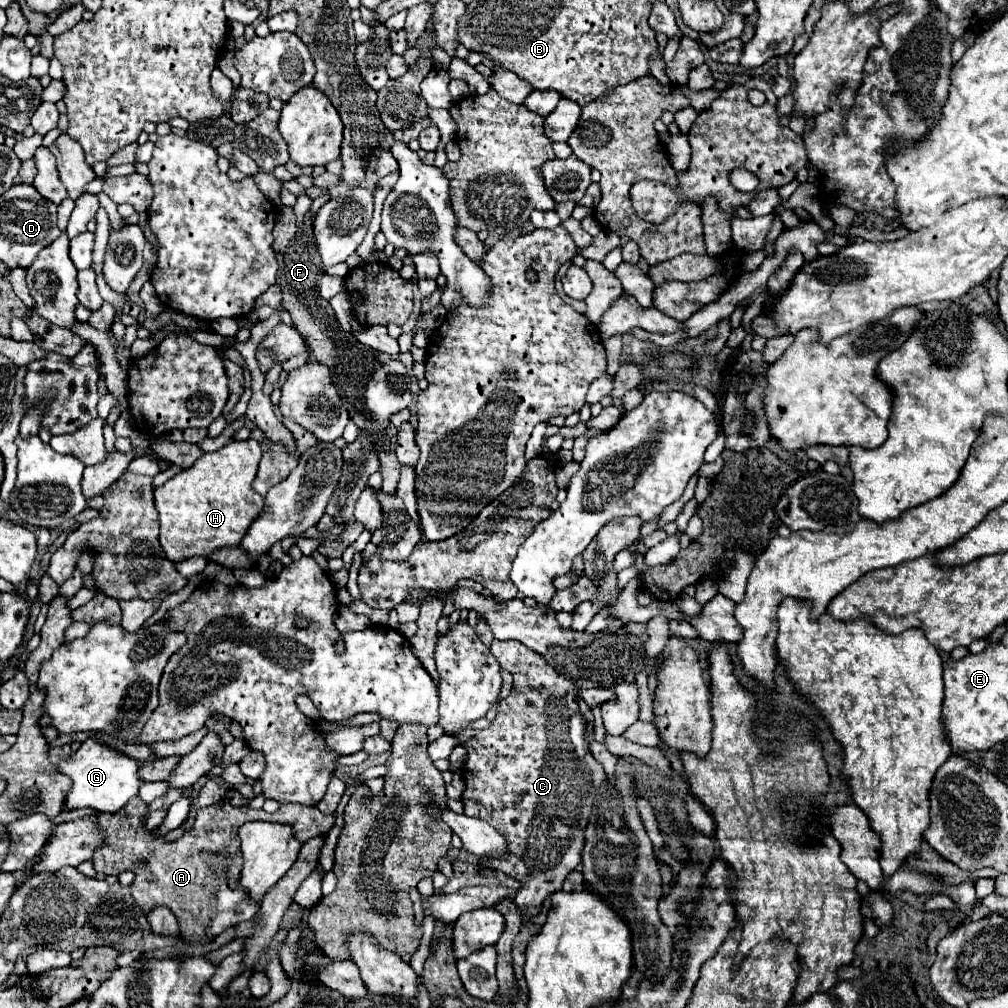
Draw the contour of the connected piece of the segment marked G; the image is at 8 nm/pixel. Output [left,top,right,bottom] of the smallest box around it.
[56,740,140,812]

